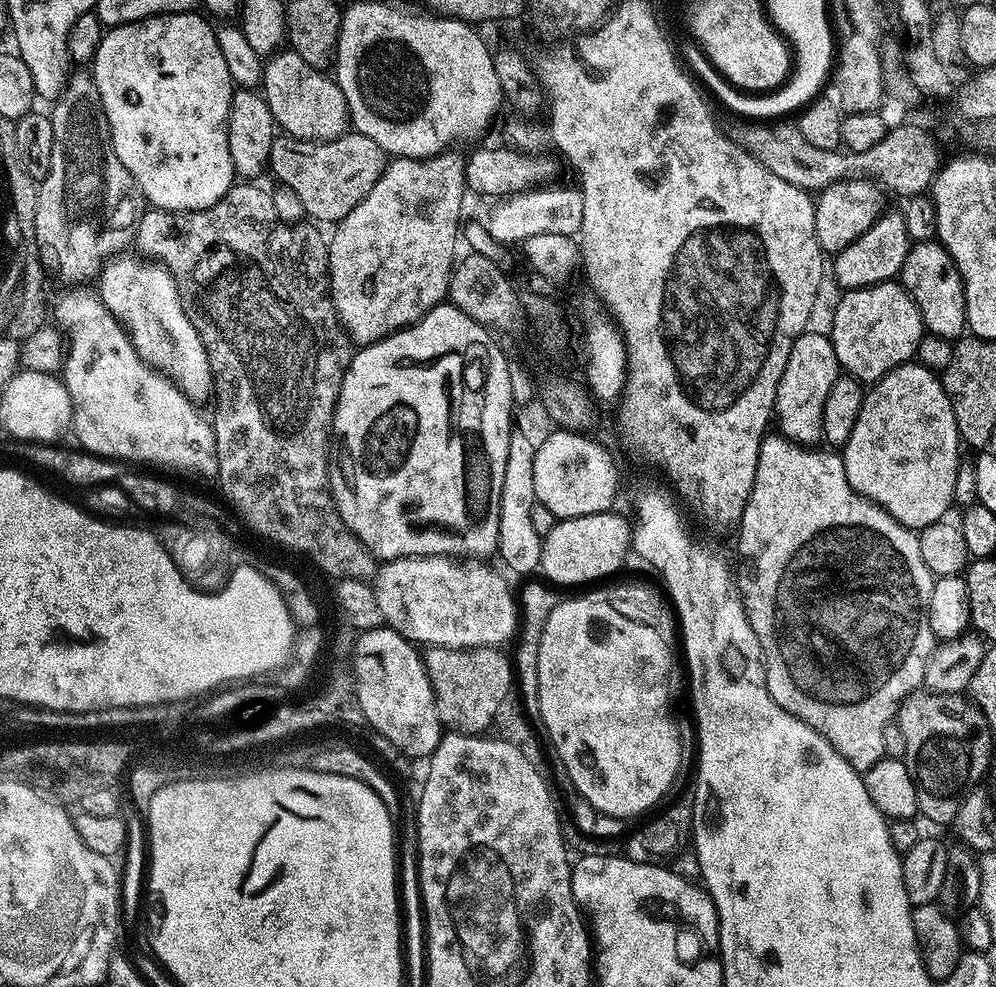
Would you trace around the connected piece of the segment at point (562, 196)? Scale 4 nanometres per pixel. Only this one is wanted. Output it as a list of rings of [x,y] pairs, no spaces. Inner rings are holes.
[[[577,187],[528,188],[497,199],[484,220],[485,230],[493,243],[519,244],[538,234],[579,235],[584,213],[584,196]]]

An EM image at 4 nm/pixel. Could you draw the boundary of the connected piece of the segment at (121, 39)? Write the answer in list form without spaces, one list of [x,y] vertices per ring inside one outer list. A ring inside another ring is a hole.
[[[196,10],[190,12],[169,12],[167,16],[148,16],[145,20],[139,20],[133,24],[123,24],[117,28],[109,28],[103,33],[103,35],[101,35],[100,45],[96,51],[96,56],[90,62],[90,71],[92,77],[96,79],[98,94],[102,98],[102,106],[106,110],[106,118],[110,122],[110,134],[112,135],[112,141],[114,142],[114,154],[118,154],[122,166],[126,166],[126,170],[130,170],[130,174],[134,174],[134,182],[138,182],[138,186],[142,190],[145,201],[147,201],[151,207],[165,208],[171,212],[193,212],[194,210],[202,210],[203,208],[214,206],[214,202],[221,200],[234,186],[234,177],[236,176],[236,171],[234,170],[232,159],[230,158],[230,146],[228,145],[228,111],[230,110],[234,85],[230,78],[230,70],[226,70],[226,58],[222,58],[222,46],[216,37],[216,28],[213,27],[213,25],[208,25],[198,13],[199,11]]]

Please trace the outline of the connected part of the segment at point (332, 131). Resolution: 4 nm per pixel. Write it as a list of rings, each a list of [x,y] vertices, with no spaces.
[[[277,50],[267,57],[262,91],[281,133],[299,140],[336,140],[349,131],[346,98],[335,79],[327,71],[310,66],[294,51]]]

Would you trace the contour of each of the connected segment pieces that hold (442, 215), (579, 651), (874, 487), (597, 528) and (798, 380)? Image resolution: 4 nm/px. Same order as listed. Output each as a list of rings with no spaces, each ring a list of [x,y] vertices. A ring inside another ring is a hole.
[[[445,150],[433,156],[397,156],[389,159],[385,163],[384,173],[378,178],[378,182],[374,182],[370,194],[366,194],[366,198],[362,198],[362,202],[358,202],[358,206],[354,206],[354,210],[350,210],[350,214],[346,214],[346,218],[338,221],[335,225],[336,233],[333,234],[332,240],[327,241],[328,275],[330,277],[332,301],[336,307],[341,326],[351,336],[355,345],[373,344],[400,328],[406,328],[410,324],[417,324],[431,308],[436,307],[449,295],[449,284],[453,274],[454,261],[457,259],[456,223],[460,220],[460,207],[464,204],[464,196],[466,197],[466,185],[464,183],[465,157],[463,155],[459,156],[458,153],[452,151]]]
[[[578,595],[578,603],[571,604],[567,598],[561,599],[550,613],[542,630],[542,640],[538,651],[538,705],[541,706],[542,728],[548,731],[548,740],[564,767],[567,783],[572,784],[602,814],[616,816],[627,821],[628,816],[640,816],[643,812],[651,813],[656,803],[667,794],[680,772],[680,732],[672,721],[672,708],[668,705],[668,679],[672,676],[673,650],[666,650],[661,644],[660,636],[648,628],[638,624],[628,624],[628,620],[620,620],[616,612],[604,608],[604,604],[588,604],[587,600]]]
[[[915,362],[900,364],[894,370],[886,373],[881,380],[875,381],[865,391],[864,401],[858,410],[858,418],[854,422],[854,430],[850,430],[850,438],[842,445],[846,478],[850,482],[852,489],[858,494],[865,496],[866,499],[873,500],[879,508],[886,509],[898,523],[904,524],[907,528],[913,530],[930,526],[934,522],[945,519],[949,515],[948,507],[953,507],[954,504],[954,482],[958,478],[958,470],[962,463],[960,451],[962,451],[962,445],[960,442],[958,422],[954,422],[954,410],[950,406],[950,398],[946,394],[941,377],[937,373],[930,371],[928,368],[923,368]]]
[[[613,510],[598,514],[586,514],[569,520],[557,520],[554,530],[550,530],[550,534],[542,537],[540,542],[539,571],[544,572],[543,579],[556,586],[559,586],[558,584],[584,584],[580,586],[588,586],[593,582],[604,582],[615,577],[612,575],[623,566],[624,559],[630,556],[632,547],[632,524],[629,517],[627,520],[626,517],[619,516],[618,512]]]
[[[815,330],[801,334],[790,350],[786,370],[782,370],[782,382],[778,382],[774,420],[777,425],[780,423],[779,435],[801,446],[815,445],[815,440],[822,436],[821,416],[826,394],[830,394],[830,386],[834,386],[841,374],[831,339]]]

